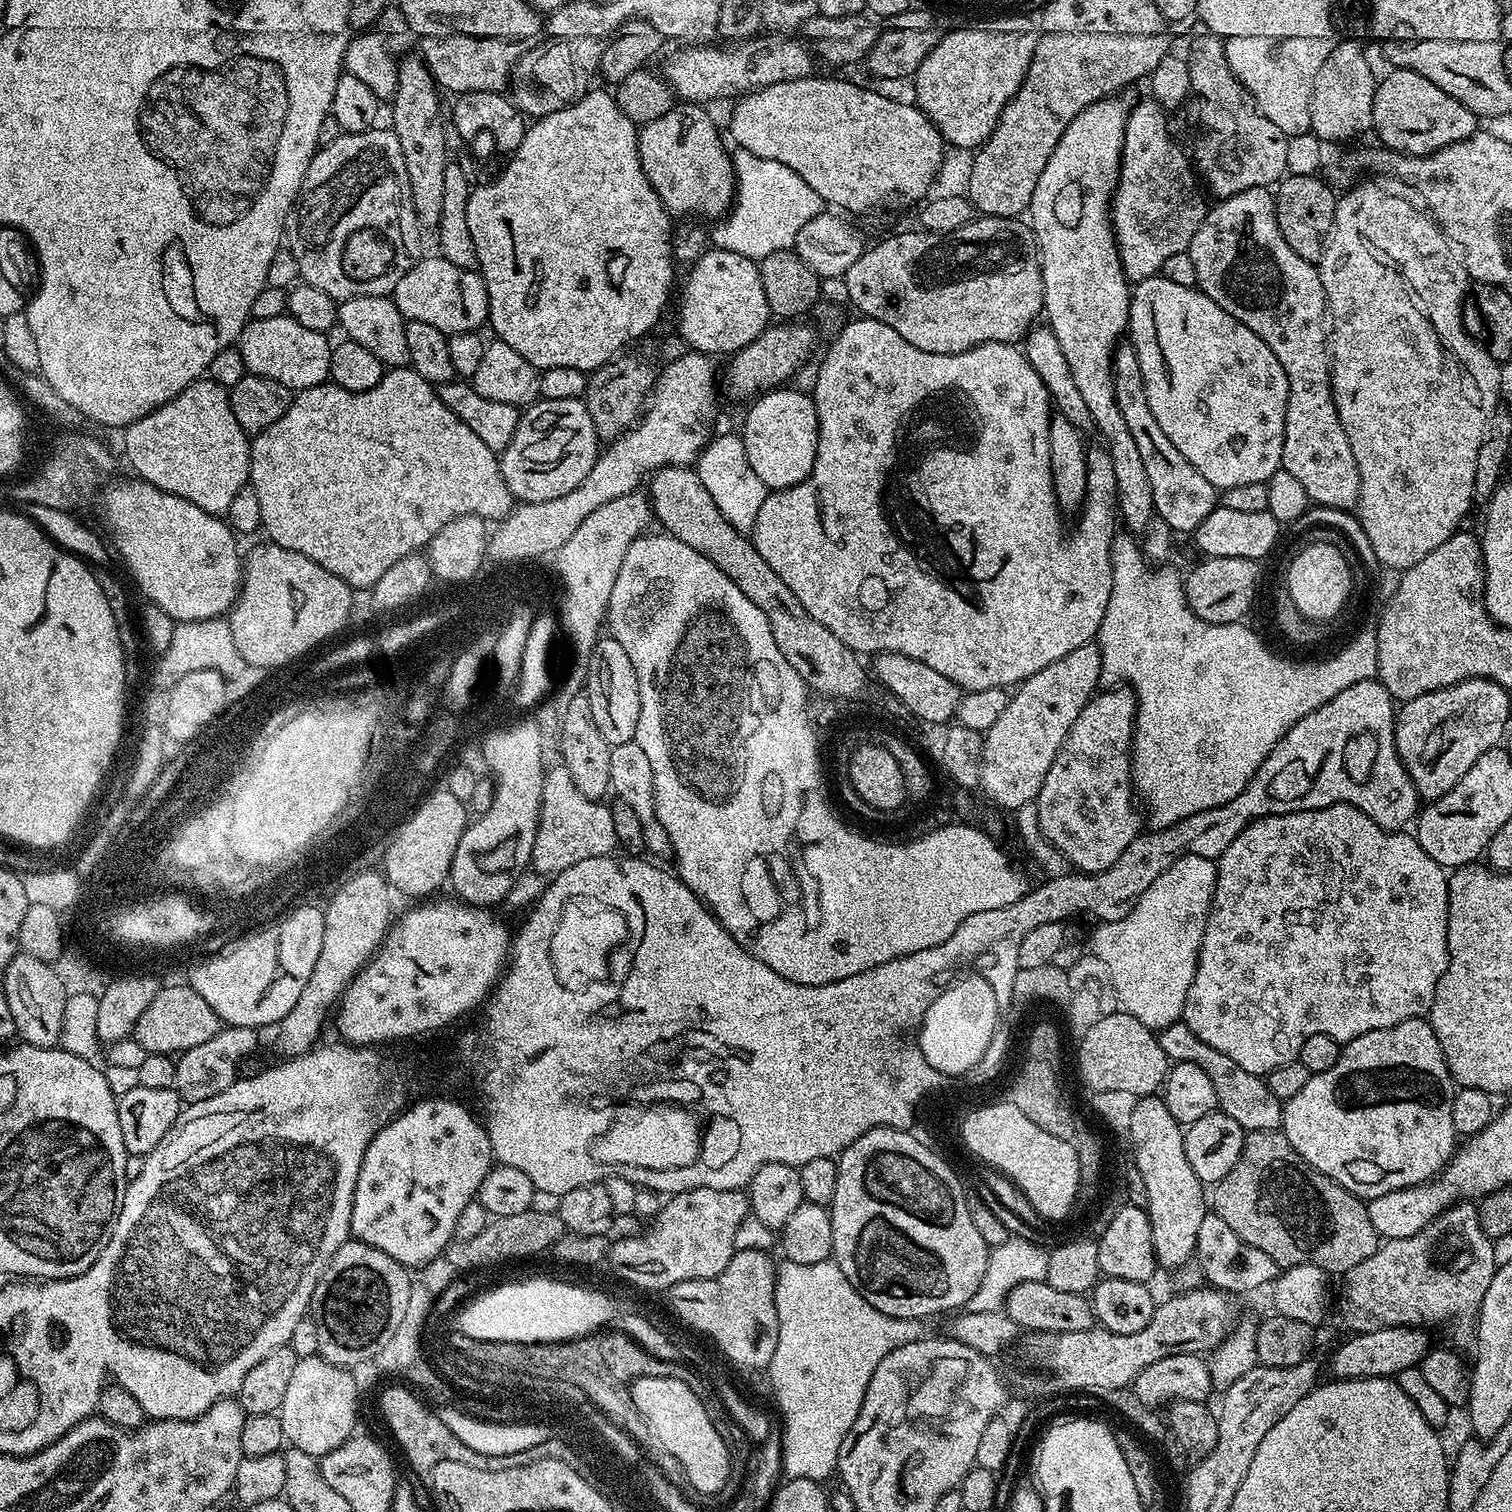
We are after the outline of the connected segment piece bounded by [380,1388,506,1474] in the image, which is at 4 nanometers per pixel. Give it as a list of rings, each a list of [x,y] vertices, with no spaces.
[[[388,1388],[380,1396],[380,1412],[392,1431],[398,1447],[404,1451],[408,1464],[416,1472],[431,1473],[438,1462],[462,1462],[462,1466],[474,1466],[474,1470],[490,1470],[490,1466],[506,1466],[505,1456],[478,1454],[470,1446],[454,1438],[446,1424],[442,1422],[439,1411],[427,1408],[408,1388]]]

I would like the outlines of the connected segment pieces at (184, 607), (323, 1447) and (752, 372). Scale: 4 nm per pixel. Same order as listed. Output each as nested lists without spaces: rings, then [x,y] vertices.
[[[139,478],[110,484],[103,489],[105,492],[100,500],[100,508],[116,539],[116,548],[128,563],[128,572],[140,587],[141,594],[146,598],[144,600],[149,605],[160,607],[172,620],[181,624],[214,620],[231,612],[240,593],[242,552],[236,549],[238,536],[228,527],[227,519],[211,516],[206,510],[194,506],[194,502],[186,502],[186,498],[178,498]]]
[[[319,1354],[297,1359],[290,1386],[286,1389],[286,1398],[282,1398],[278,1413],[285,1441],[291,1447],[306,1450],[306,1454],[319,1458],[345,1444],[348,1437],[353,1435],[355,1428],[352,1427],[356,1424],[356,1380],[352,1375],[349,1369],[326,1362]]]
[[[776,322],[765,328],[764,333],[750,346],[731,353],[727,361],[728,369],[722,372],[722,392],[732,400],[752,402],[761,394],[775,390],[785,382],[791,381],[803,364],[813,359],[812,351],[816,348],[817,329],[808,322]]]

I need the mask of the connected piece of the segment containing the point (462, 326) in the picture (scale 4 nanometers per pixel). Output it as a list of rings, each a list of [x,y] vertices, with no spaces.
[[[433,254],[429,260],[417,260],[415,266],[398,278],[398,286],[390,293],[390,298],[404,315],[405,321],[427,322],[445,334],[475,332],[483,329],[488,319],[488,291],[484,277],[479,271],[446,262],[439,254]]]

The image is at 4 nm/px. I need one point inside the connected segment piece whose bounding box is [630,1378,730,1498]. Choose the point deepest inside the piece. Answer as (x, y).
(677, 1420)

